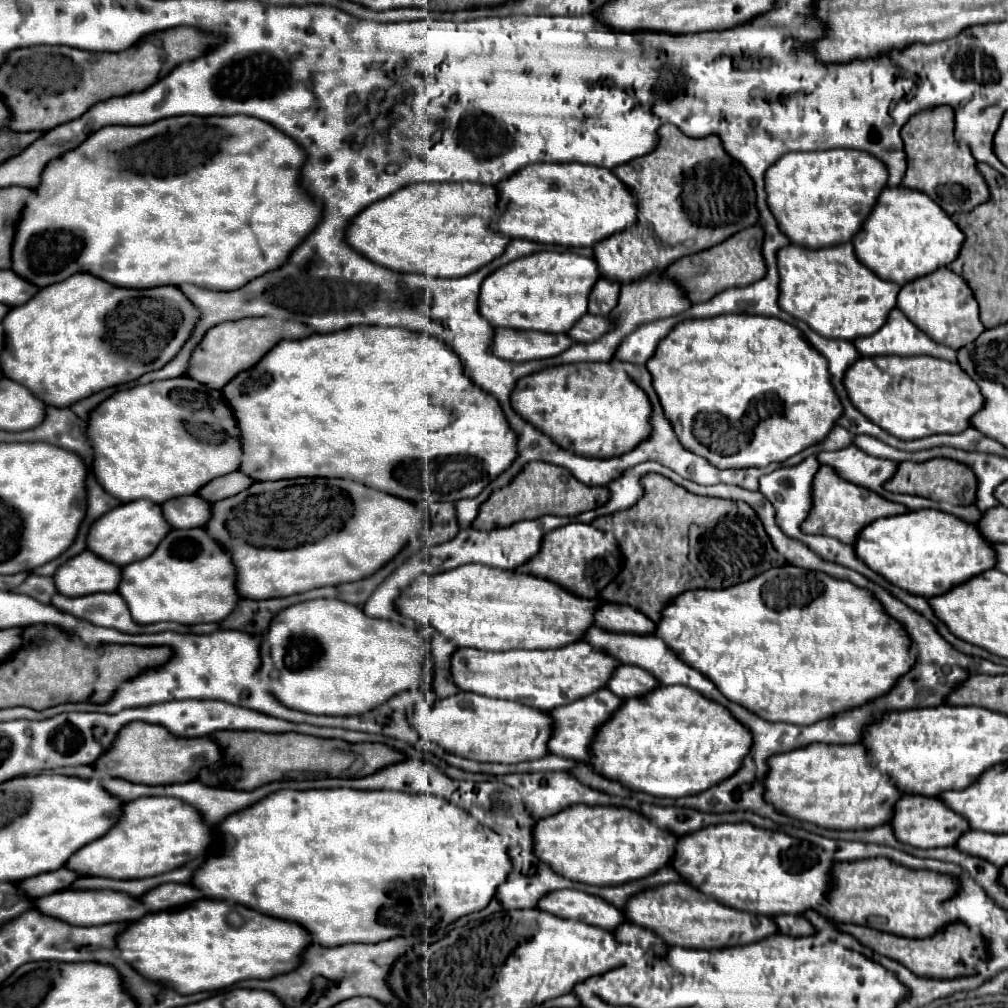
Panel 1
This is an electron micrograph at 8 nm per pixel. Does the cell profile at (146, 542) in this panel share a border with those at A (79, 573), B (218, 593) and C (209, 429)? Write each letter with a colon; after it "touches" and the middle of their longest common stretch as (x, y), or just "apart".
A: touches (103, 559)
B: touches (149, 554)
C: touches (142, 498)

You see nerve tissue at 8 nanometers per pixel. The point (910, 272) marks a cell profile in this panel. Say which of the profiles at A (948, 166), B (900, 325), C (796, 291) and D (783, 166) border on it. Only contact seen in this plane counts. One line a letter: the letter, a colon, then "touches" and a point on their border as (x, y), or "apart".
A: touches (930, 198)
B: apart
C: touches (871, 268)
D: touches (869, 214)

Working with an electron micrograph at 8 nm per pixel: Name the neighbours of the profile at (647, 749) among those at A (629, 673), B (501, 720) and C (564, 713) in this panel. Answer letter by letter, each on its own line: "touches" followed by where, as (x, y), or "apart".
A: touches (643, 694)
B: apart
C: touches (598, 729)

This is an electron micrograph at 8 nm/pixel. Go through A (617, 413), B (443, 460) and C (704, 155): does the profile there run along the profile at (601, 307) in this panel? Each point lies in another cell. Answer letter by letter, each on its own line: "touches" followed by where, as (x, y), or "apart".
A: apart
B: apart
C: touches (611, 279)

